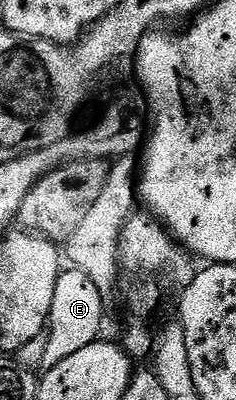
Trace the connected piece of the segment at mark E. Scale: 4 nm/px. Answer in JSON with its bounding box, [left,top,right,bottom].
[41,268,105,369]

